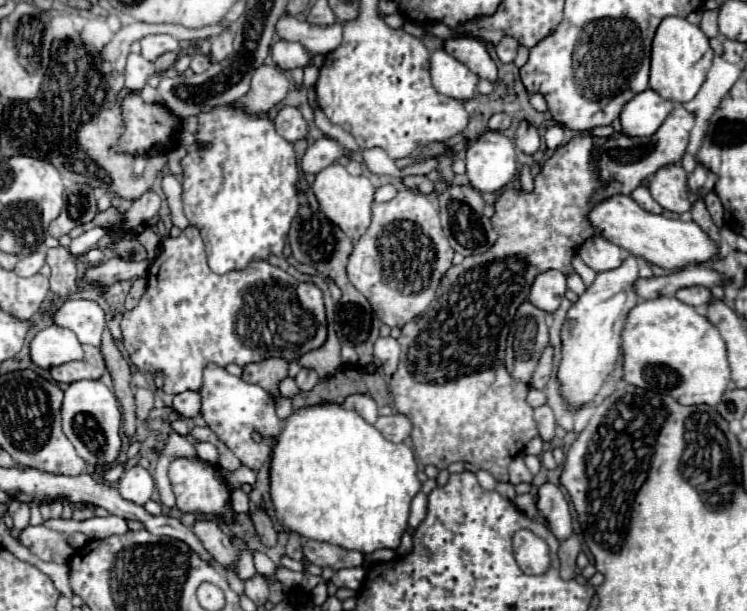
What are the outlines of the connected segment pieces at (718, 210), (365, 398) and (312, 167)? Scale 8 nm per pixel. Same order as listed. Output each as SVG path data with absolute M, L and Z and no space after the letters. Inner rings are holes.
M710 192L704 196L704 202L706 202L706 208L714 220L714 224L718 228L722 228L722 204L720 204L720 198L716 196L716 192Z
M350 394L344 400L344 406L356 410L370 424L374 424L378 420L378 406L376 406L374 398L370 398L368 394Z
M320 138L312 146L308 146L308 150L304 152L302 170L310 174L318 174L320 170L336 162L340 156L344 156L344 148L336 140Z

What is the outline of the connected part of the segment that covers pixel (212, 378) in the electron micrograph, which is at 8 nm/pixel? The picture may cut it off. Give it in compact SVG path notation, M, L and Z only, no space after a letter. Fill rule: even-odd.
M214 362L204 368L200 396L202 396L202 416L206 424L238 456L238 460L244 466L258 472L260 466L268 460L270 442L280 432L280 424L282 424L274 410L274 398L258 384L248 384L242 378L232 376L224 366L218 366ZM254 430L258 430L264 436L262 442L252 440Z

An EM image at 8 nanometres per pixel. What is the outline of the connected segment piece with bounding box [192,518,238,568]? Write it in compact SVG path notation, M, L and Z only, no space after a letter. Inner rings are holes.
M196 520L192 524L194 534L202 540L206 550L214 556L216 564L222 568L234 568L238 560L238 548L230 542L230 536L220 528L216 520Z

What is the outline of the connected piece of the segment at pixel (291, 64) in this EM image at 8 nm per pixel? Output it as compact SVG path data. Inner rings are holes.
M278 40L272 44L272 60L280 70L294 70L294 68L304 68L308 64L308 54L306 48L300 42L284 42Z

